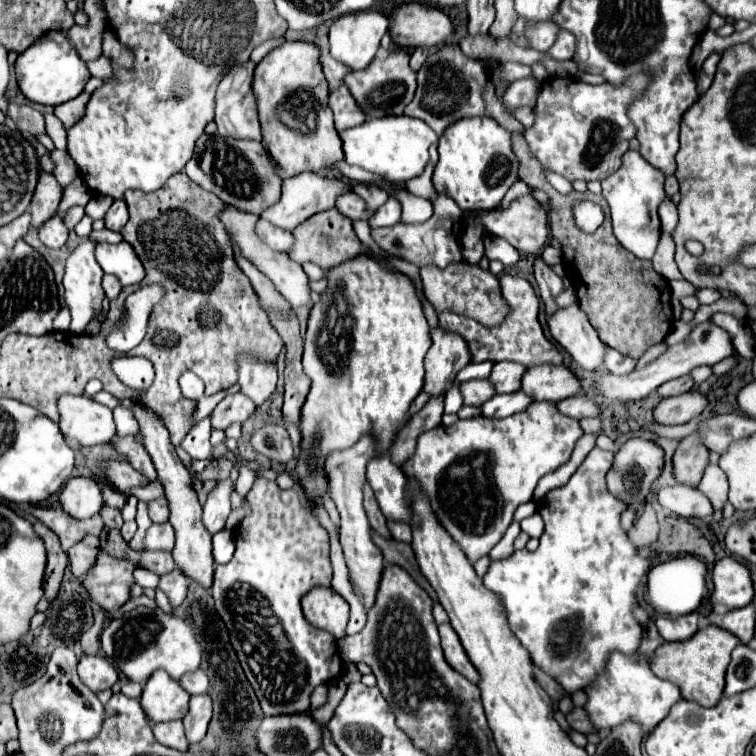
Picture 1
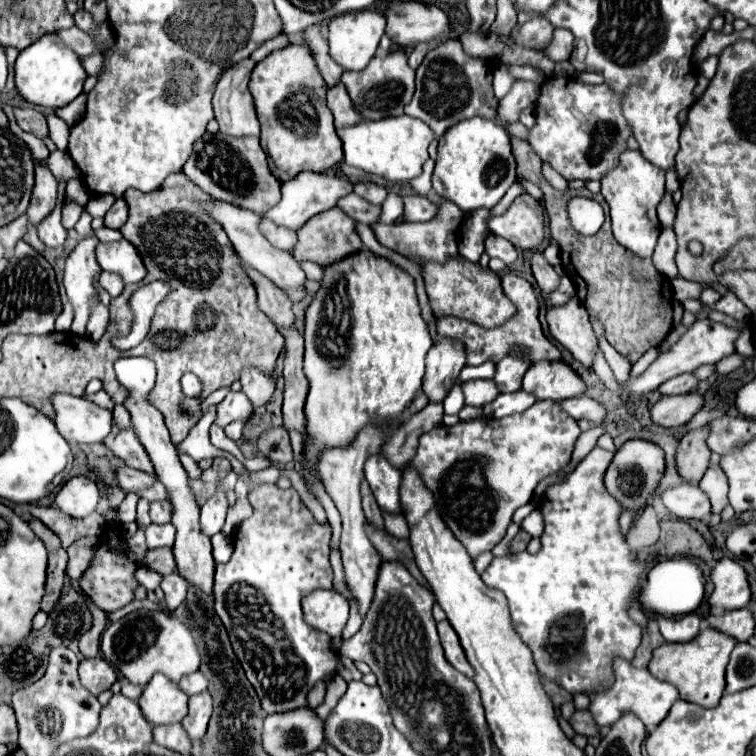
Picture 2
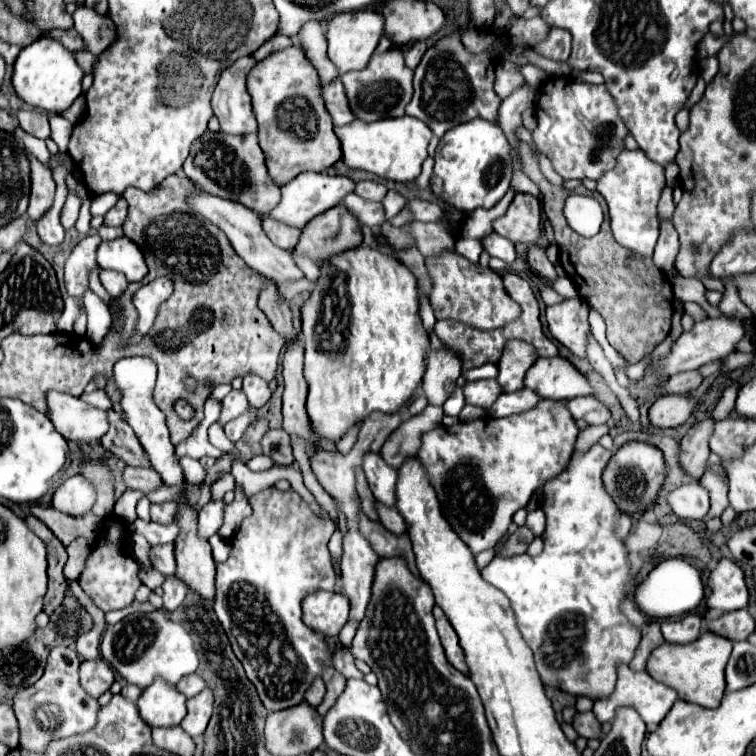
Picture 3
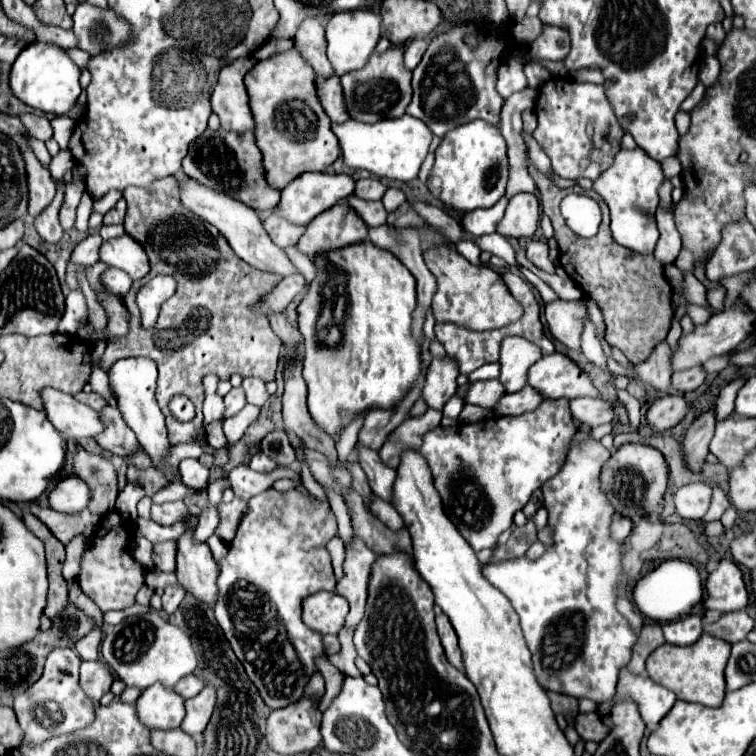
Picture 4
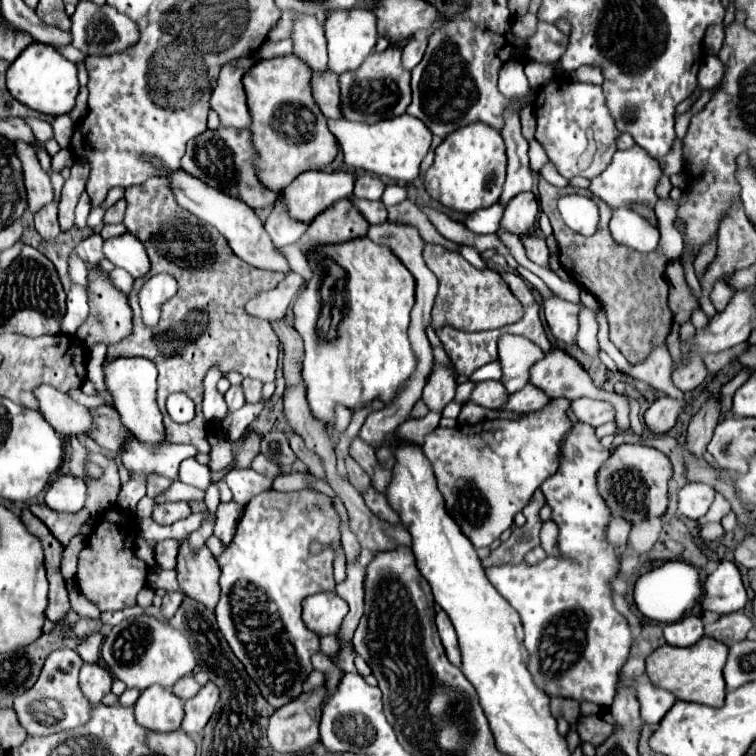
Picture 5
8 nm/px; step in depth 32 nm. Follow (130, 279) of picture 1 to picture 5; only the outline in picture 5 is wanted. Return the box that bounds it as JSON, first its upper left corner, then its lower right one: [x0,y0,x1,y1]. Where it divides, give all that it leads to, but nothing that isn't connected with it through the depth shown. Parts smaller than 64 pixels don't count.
[104,232,150,278]

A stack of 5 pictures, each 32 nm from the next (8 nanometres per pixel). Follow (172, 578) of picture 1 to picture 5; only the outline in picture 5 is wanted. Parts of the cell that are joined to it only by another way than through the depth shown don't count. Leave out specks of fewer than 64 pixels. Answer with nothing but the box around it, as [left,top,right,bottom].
[160,592,184,620]

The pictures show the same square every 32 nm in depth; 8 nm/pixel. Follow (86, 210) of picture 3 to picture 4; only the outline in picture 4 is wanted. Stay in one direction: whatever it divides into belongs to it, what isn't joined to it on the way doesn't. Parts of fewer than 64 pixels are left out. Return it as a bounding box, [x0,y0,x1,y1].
[76,194,92,232]

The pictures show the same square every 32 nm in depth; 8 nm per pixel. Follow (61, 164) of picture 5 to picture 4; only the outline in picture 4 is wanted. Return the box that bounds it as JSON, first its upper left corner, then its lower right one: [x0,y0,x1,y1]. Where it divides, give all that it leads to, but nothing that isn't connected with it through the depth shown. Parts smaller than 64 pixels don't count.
[49,149,75,179]

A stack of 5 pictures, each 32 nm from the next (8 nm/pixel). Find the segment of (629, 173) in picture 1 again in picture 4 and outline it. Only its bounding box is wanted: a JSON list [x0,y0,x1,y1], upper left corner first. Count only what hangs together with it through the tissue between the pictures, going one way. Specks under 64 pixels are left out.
[592,148,664,254]

